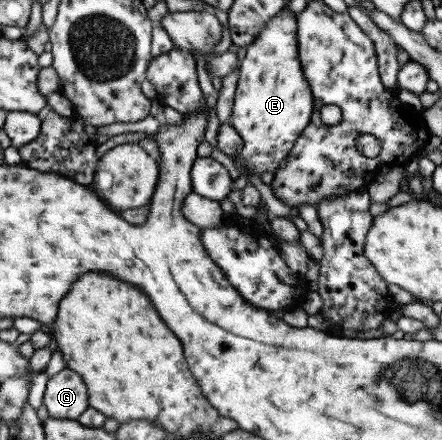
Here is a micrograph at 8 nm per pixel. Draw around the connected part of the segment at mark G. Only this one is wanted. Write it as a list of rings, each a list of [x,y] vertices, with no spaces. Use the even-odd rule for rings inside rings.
[[[66,367],[48,379],[43,403],[50,417],[77,420],[89,407],[87,386],[80,374]]]

